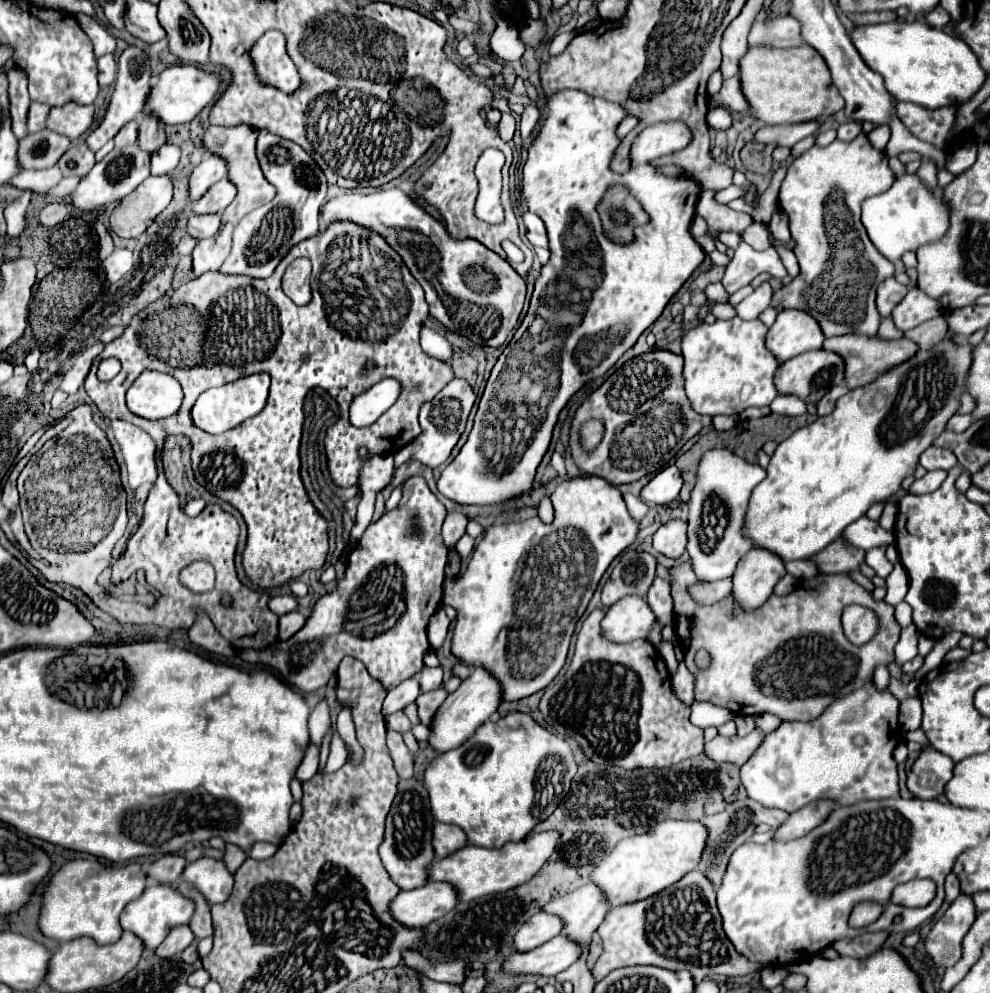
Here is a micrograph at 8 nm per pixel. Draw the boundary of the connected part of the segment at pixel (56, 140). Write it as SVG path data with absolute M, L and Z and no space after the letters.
M40 130L20 140L20 164L24 170L28 168L50 168L58 162L60 154L64 154L70 146L70 138L64 134L56 134L54 130Z

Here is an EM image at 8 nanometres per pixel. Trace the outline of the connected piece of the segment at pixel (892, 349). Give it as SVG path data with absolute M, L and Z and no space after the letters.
M846 334L846 336L838 336L838 338L826 338L824 348L844 356L848 388L858 388L858 386L864 386L868 382L874 382L878 378L878 374L884 374L886 370L904 364L908 358L912 358L912 354L916 354L920 350L918 344L908 340L908 338L882 340L878 336L876 338L868 338L868 336L862 336L862 334Z

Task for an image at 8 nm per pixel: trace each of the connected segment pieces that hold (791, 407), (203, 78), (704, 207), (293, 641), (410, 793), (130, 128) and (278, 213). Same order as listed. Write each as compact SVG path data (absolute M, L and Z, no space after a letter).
M782 394L776 396L776 400L770 404L770 410L782 416L800 416L806 412L806 402L802 398L796 398L794 394Z
M174 64L170 68L166 68L160 74L158 84L152 86L152 92L148 96L148 102L146 102L146 110L144 112L156 114L164 124L192 122L200 114L202 108L214 104L214 100L222 92L222 84L224 84L222 76L210 74L206 70L200 70L194 64Z
M704 192L702 198L698 198L696 212L706 218L710 232L718 234L720 230L740 230L740 234L754 222L750 214L744 212L732 212L726 204L714 202L714 192Z
M422 476L408 478L404 484L404 494L400 504L394 510L386 512L378 522L368 526L368 530L364 532L364 536L348 556L346 578L338 582L338 588L334 592L328 592L316 602L314 612L310 614L306 626L286 642L278 642L276 646L264 652L244 650L240 652L240 656L252 664L256 662L266 664L264 658L270 658L274 670L278 670L278 674L286 682L296 686L302 694L326 686L328 678L334 674L334 670L338 668L344 656L352 656L364 662L370 676L382 682L386 690L392 690L404 678L410 678L416 672L420 672L422 654L428 650L426 624L428 618L442 604L440 600L442 600L444 566L448 564L448 548L442 542L442 534L440 534L444 516L446 516L446 508L430 492L426 480Z
M400 780L398 794L392 802L392 810L386 818L386 834L384 842L380 846L380 858L390 874L390 878L402 888L402 890L414 890L428 882L428 866L434 862L434 846L432 846L432 808L428 802L428 790L426 786L416 780Z
M132 120L132 122L128 122L128 124L116 134L116 138L114 138L116 148L124 148L124 146L134 144L134 142L136 142L136 134L138 134L138 122Z
M268 130L258 132L256 154L266 180L276 186L278 194L272 202L246 214L234 230L232 252L220 272L244 274L252 278L268 278L280 260L298 242L316 236L320 230L320 208L328 198L328 180L314 158L298 144L284 140Z

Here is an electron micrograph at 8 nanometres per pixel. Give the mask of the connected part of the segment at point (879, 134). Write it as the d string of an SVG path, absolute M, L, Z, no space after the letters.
M876 126L876 128L868 134L868 138L870 138L870 142L872 142L876 148L884 150L886 144L888 144L888 138L890 138L890 128L888 128L888 126Z

